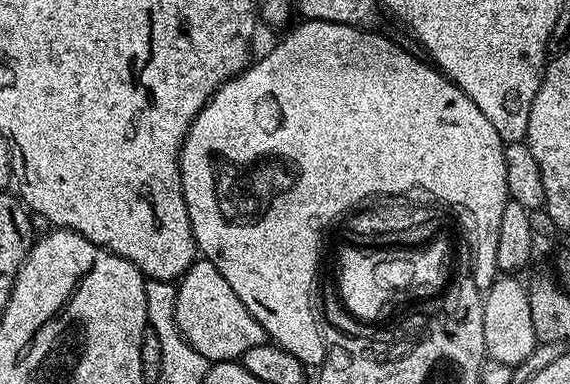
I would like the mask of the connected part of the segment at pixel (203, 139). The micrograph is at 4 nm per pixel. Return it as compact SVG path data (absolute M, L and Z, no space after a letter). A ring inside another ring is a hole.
M302 20L300 24L297 26L294 24L288 30L290 33L266 57L261 57L258 61L256 58L236 77L230 77L222 83L212 99L203 107L203 111L199 111L199 115L187 131L181 148L181 186L183 199L187 203L187 215L191 219L191 231L197 241L200 256L215 263L215 267L219 267L219 275L223 275L223 279L231 283L231 291L239 295L243 307L247 307L247 311L251 311L254 319L264 327L266 338L272 344L279 345L291 355L295 355L295 359L299 359L302 365L317 367L325 359L325 342L321 339L321 327L315 312L313 280L317 277L317 260L321 257L321 240L324 237L326 240L327 230L338 219L344 218L348 214L345 213L348 209L353 209L360 201L365 201L368 197L377 197L380 193L405 193L413 188L422 189L423 192L430 193L430 198L445 201L458 210L466 209L470 219L473 220L473 237L471 233L473 278L478 289L487 291L499 276L495 259L499 252L499 226L503 224L503 207L507 207L510 199L507 191L506 142L501 140L499 131L491 127L491 119L487 119L487 115L479 111L476 103L440 69L434 67L428 60L408 53L391 38L373 33L377 31L356 29L350 25L326 21ZM256 197L257 205L245 206Z

